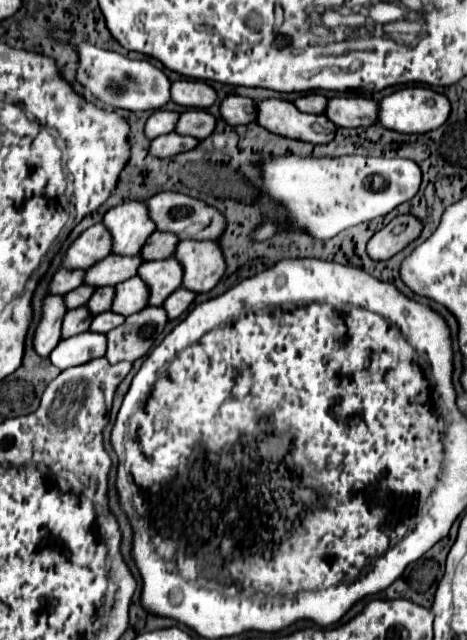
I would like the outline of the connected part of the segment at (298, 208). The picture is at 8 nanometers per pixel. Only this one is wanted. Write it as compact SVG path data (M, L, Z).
M276 156L266 158L260 164L264 176L264 188L270 198L286 208L288 220L298 230L326 240L338 232L352 228L362 222L386 216L390 210L408 202L416 196L422 172L416 162L398 158L364 158L364 156L342 156L342 158L298 158L298 156Z

